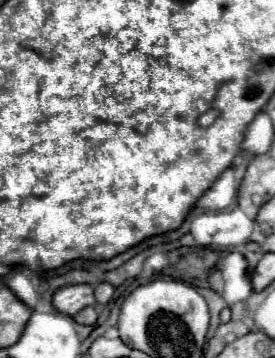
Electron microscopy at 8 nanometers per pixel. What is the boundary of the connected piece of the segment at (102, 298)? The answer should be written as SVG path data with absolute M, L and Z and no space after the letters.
M100 282L100 284L94 286L94 294L96 294L96 302L98 304L108 304L108 300L114 294L114 286L110 286L106 282Z

